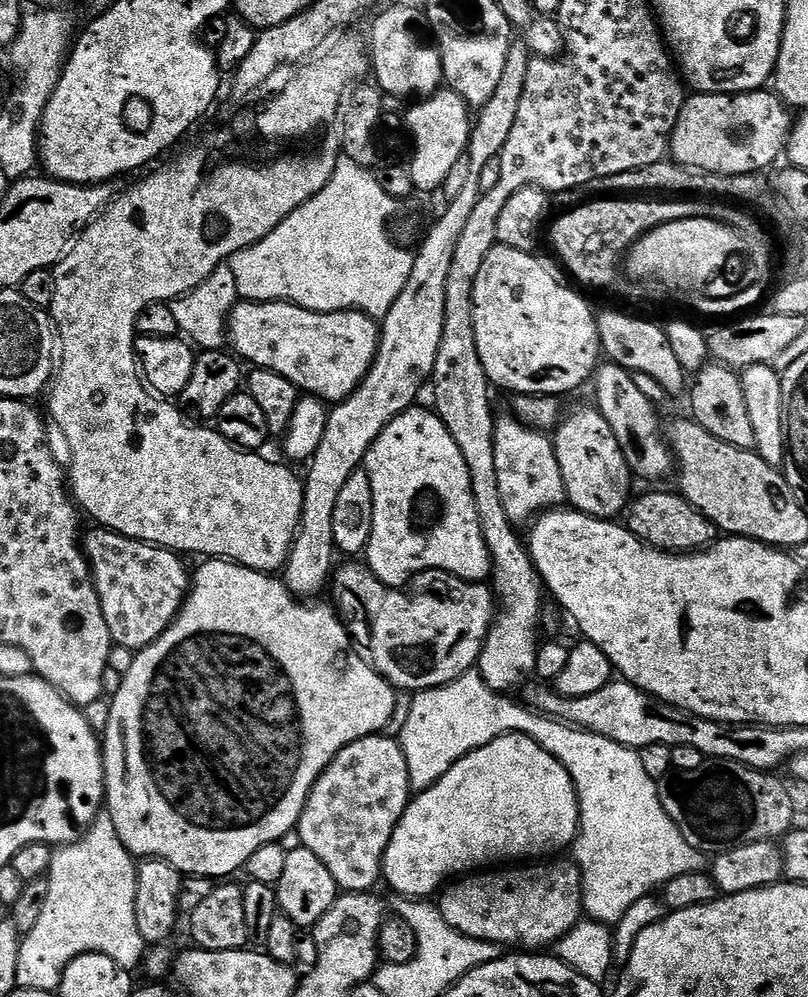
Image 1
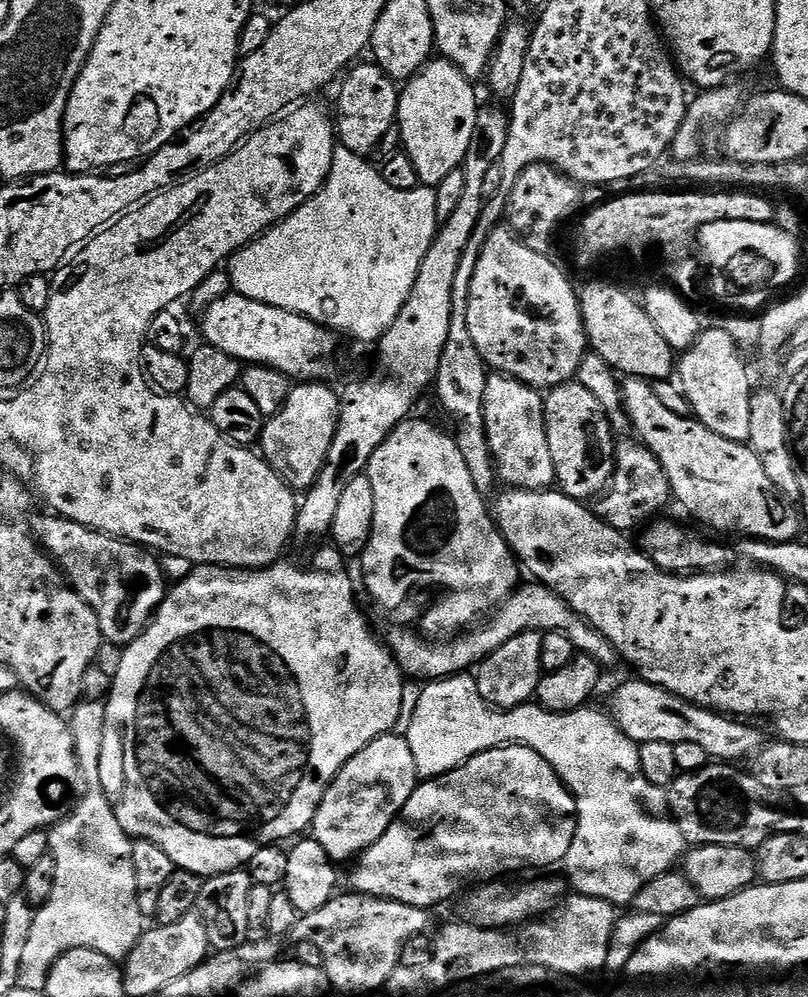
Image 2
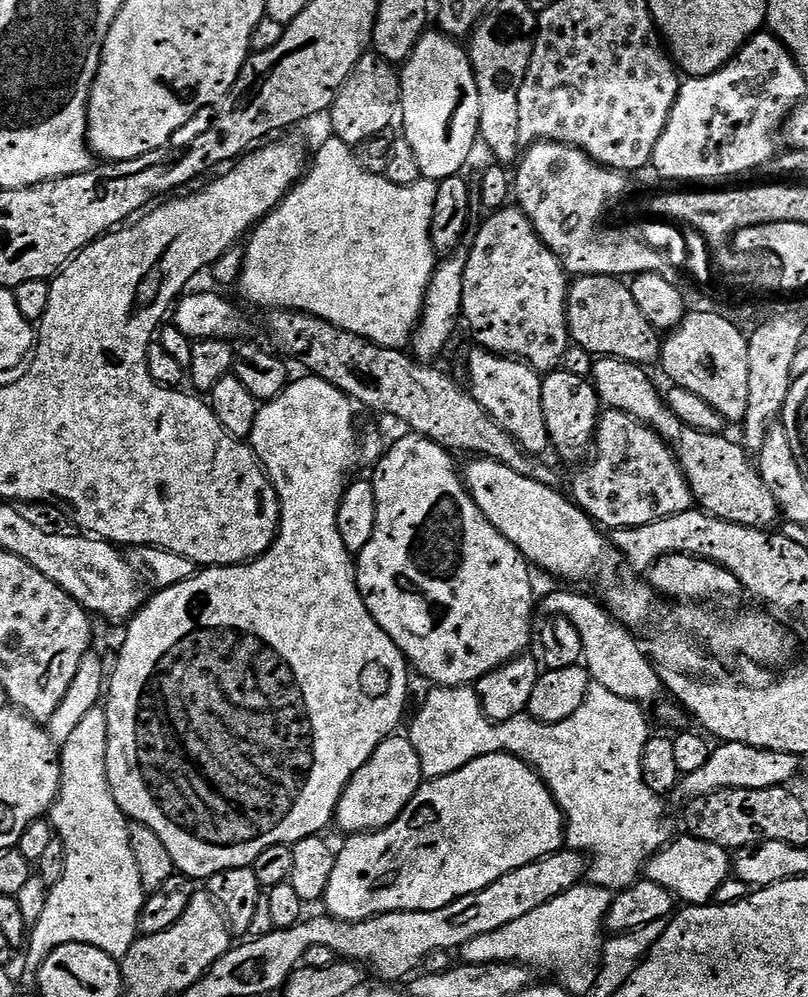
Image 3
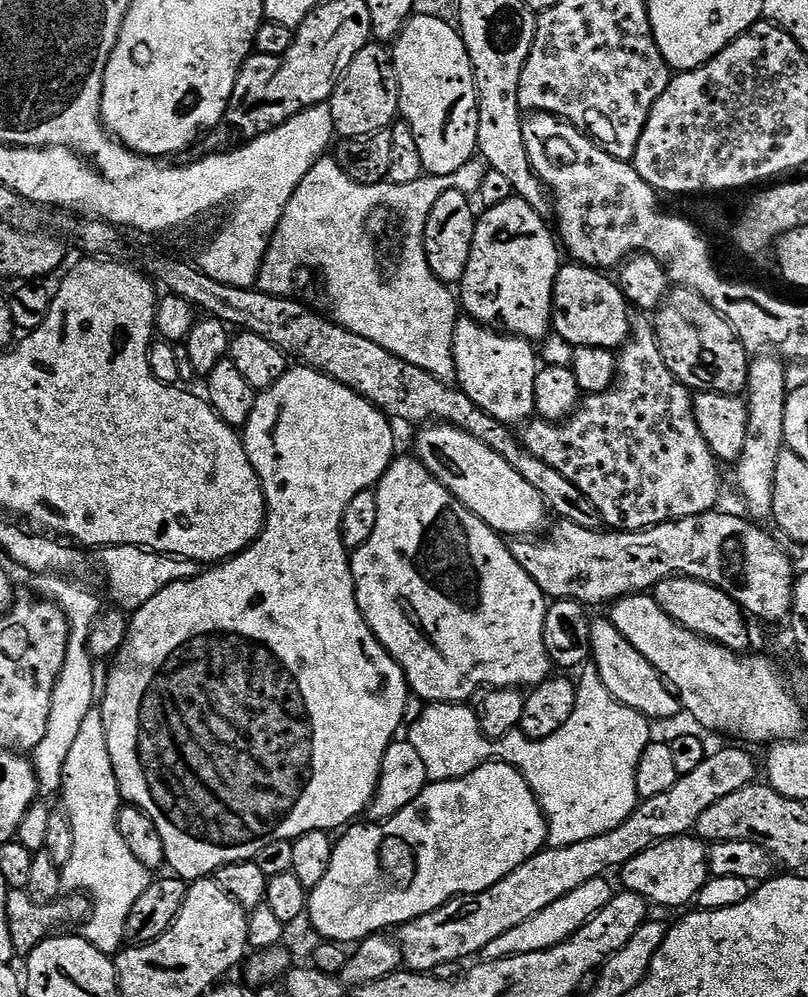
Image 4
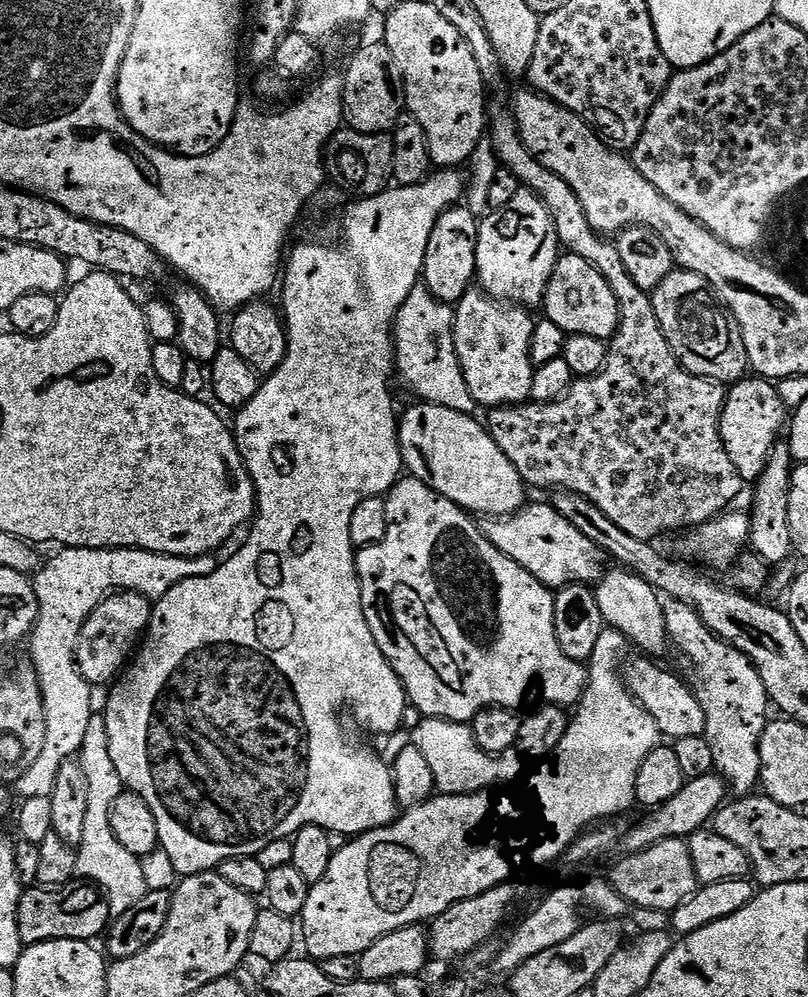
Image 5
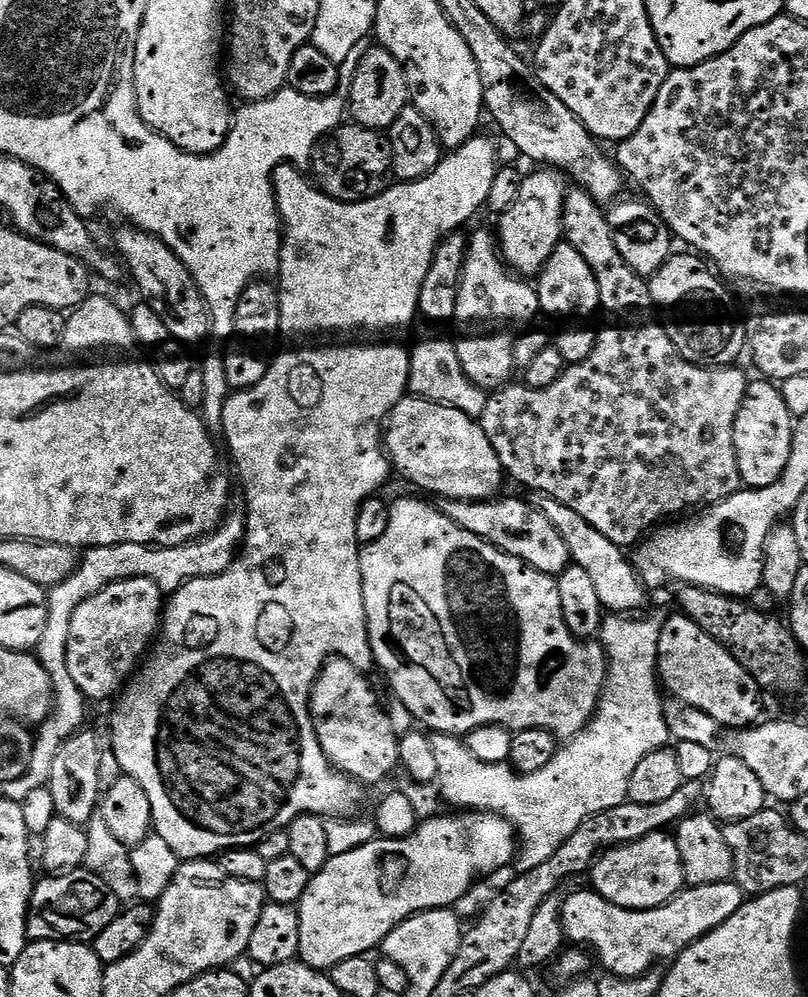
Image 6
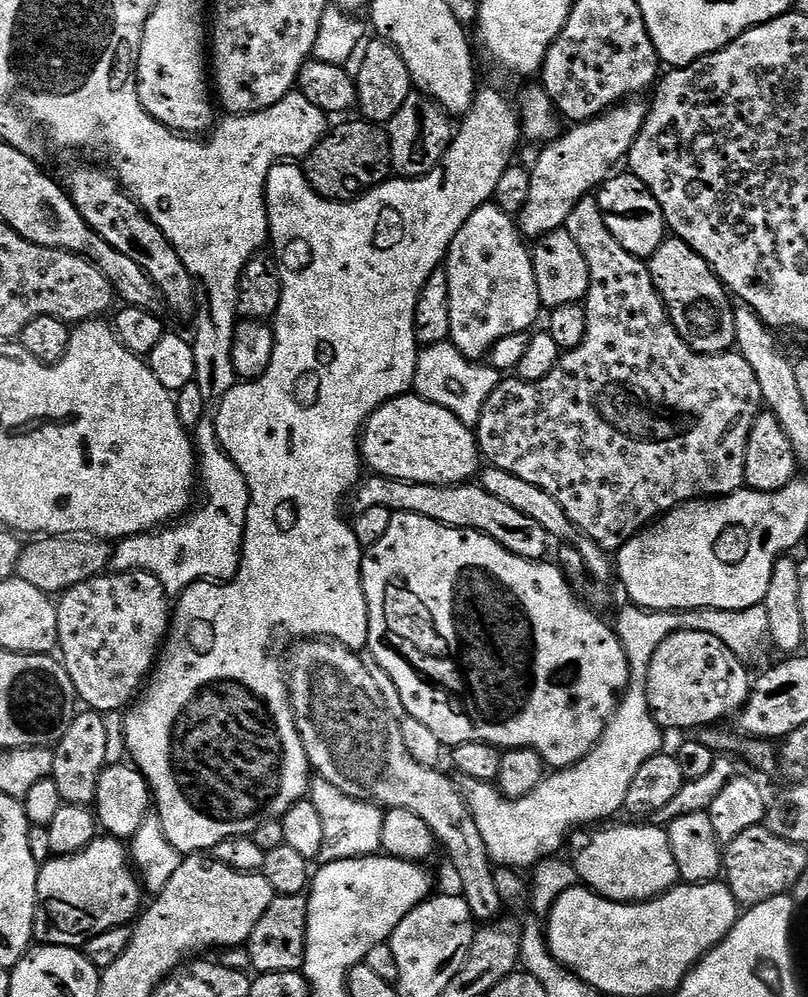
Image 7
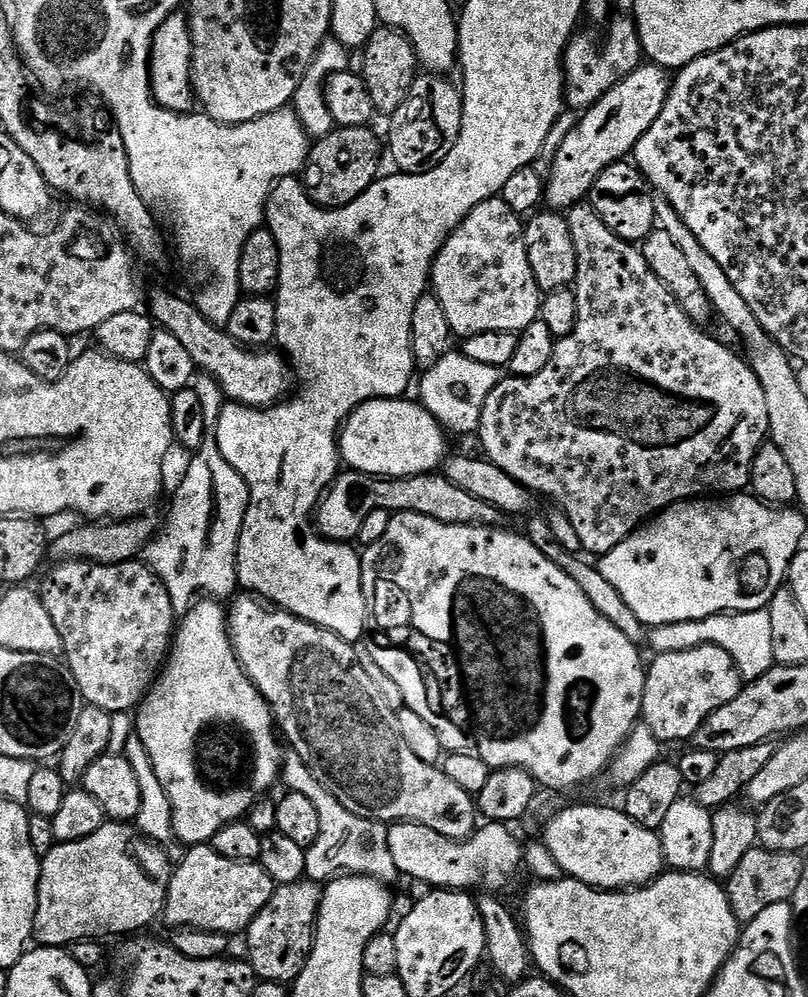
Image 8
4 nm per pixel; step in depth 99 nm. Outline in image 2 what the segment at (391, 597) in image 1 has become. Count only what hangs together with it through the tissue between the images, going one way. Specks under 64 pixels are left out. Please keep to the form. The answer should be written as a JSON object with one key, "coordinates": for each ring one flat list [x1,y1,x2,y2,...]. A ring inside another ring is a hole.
{"coordinates":[[539,582,521,583,516,591,500,605,491,619,481,623,475,630,469,631,463,638,449,643,452,644,449,648,443,648,440,645,443,643,433,642,421,635,419,631,416,632,411,632,408,628,396,628,389,634,388,640,386,639,387,647,396,659,401,672,405,677,412,679,413,676,414,679,420,680,416,682,445,680,448,676,467,673,475,669,480,661,485,660,491,652,498,650,498,646,510,642,510,638,521,636,524,632,566,634,566,638,574,642,577,653,589,656,601,666,617,663,618,660,614,646,601,632,594,630,589,620,581,618,561,596,554,594,545,584]]}

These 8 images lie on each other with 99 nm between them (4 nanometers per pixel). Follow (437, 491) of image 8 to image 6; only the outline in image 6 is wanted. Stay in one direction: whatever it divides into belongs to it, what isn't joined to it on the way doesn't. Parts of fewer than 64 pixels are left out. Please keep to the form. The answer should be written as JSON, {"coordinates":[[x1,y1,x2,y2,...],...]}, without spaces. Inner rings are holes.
{"coordinates":[[441,499,438,507,446,514,446,518,450,518,450,522,462,526,462,530,470,530,470,534,474,534,485,540,487,544,493,544,498,550,526,562,534,570,545,572,548,576,559,577,560,573,568,567,570,557,562,534,558,534,558,530,554,530,550,518,546,518,546,514,542,514,539,508,528,503,527,499,500,499]]}

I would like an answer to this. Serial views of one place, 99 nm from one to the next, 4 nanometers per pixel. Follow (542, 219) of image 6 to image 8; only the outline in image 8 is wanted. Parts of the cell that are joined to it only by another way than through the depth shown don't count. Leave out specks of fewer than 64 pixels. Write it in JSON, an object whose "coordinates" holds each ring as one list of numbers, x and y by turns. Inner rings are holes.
{"coordinates":[[651,62,635,68,618,86,614,86,603,98,593,104,591,108,583,113,584,116,564,137,560,140,560,145,556,148,556,153,552,156,552,169,546,172,546,183,544,186,544,200,547,207,552,210,567,210,574,205,587,201,588,191,594,186,598,174,606,170,606,166,621,163,624,156,635,149,636,143,654,126,654,118,662,114,662,106,666,104,668,89,670,87,670,76,665,69,658,64]]}

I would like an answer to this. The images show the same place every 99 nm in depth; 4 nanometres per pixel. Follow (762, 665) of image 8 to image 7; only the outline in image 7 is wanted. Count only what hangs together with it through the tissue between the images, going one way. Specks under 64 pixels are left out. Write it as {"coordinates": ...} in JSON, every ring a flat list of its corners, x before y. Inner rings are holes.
{"coordinates":[[763,604,747,608,741,612,723,612,713,608,694,608,690,612,650,612,643,608,627,606,614,619,616,637,622,642,622,650,628,659,627,699,643,701,646,696,648,667,654,658,654,650,672,632,682,630,702,630,706,634,714,634,741,660,751,661,751,656,760,648,760,643,768,640,768,623]]}

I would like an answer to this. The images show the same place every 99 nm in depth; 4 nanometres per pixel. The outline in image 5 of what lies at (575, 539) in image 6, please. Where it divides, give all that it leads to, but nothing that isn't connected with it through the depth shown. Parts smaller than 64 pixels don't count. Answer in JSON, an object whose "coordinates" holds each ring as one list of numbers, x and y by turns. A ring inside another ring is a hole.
{"coordinates":[[605,571,594,588,598,610,602,610,605,625,618,630,628,639,629,645,636,647,637,644,643,655,649,658,660,658,660,655,670,648,661,597,655,588,633,572,615,571]]}

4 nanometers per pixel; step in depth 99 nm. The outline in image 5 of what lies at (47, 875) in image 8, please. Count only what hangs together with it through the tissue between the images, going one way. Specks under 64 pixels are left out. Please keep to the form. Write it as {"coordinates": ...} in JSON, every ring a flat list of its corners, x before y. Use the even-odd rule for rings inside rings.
{"coordinates":[[80,882,75,886,63,888,33,886,23,889,20,893,18,934,26,946,41,944,47,940,92,942,105,935,109,923,110,913,107,899,95,887,89,886,87,883]]}

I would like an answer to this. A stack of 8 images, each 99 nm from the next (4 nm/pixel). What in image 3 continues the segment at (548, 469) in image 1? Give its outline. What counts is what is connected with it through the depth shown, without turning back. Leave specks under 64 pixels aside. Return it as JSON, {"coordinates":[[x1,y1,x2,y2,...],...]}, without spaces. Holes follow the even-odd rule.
{"coordinates":[[473,347,468,356,468,382,472,396,502,426,525,451,533,454,549,451,550,441,546,430,546,418,542,410,542,376,522,360,499,356,485,348]]}

